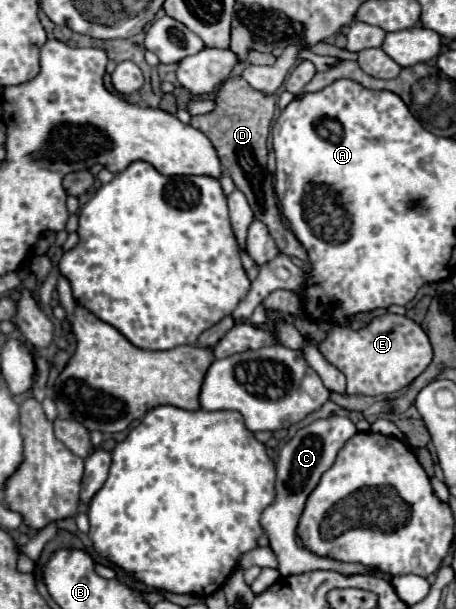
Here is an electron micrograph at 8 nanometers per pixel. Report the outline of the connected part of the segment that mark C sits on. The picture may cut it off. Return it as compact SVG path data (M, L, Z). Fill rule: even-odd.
M330 415L326 419L318 419L302 429L296 431L296 435L282 447L280 455L278 455L278 463L276 463L276 501L262 513L262 527L266 529L268 537L270 537L270 547L274 549L274 553L278 555L278 571L282 577L288 575L298 575L298 573L306 573L306 571L336 571L340 575L370 575L376 573L378 569L374 567L366 567L360 563L342 563L342 561L334 561L328 557L320 557L310 553L308 549L300 549L296 545L296 525L298 519L302 515L304 503L310 495L310 491L316 487L316 483L320 481L320 475L334 463L338 451L344 447L344 443L354 437L358 433L356 425L348 419L348 417L340 417L340 415Z

